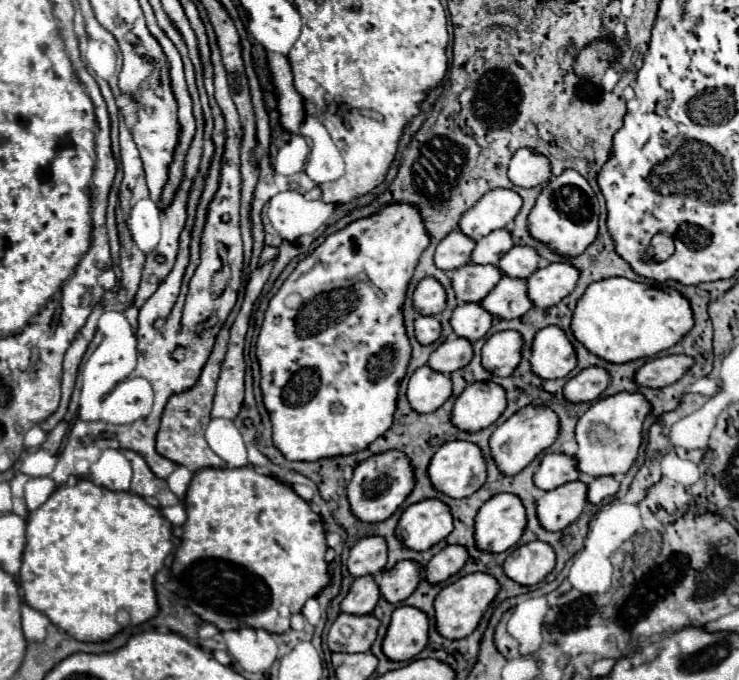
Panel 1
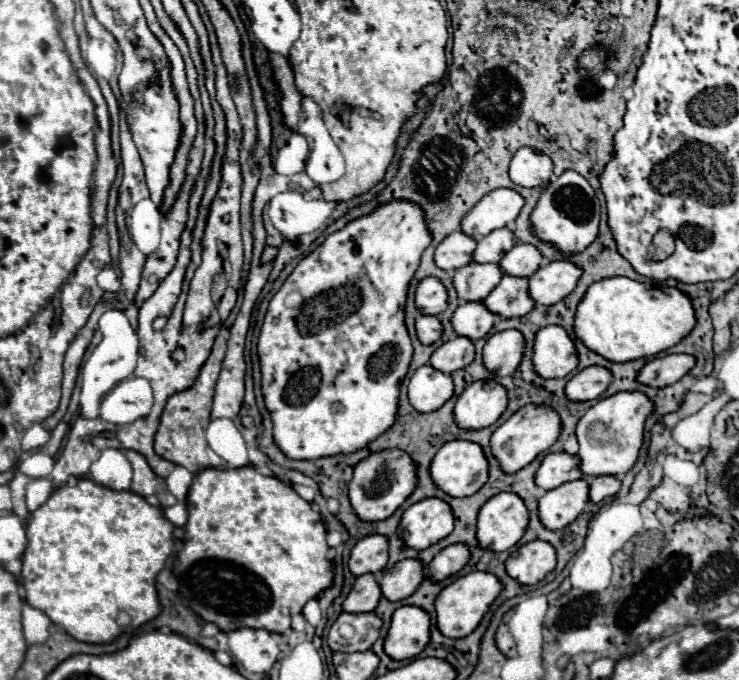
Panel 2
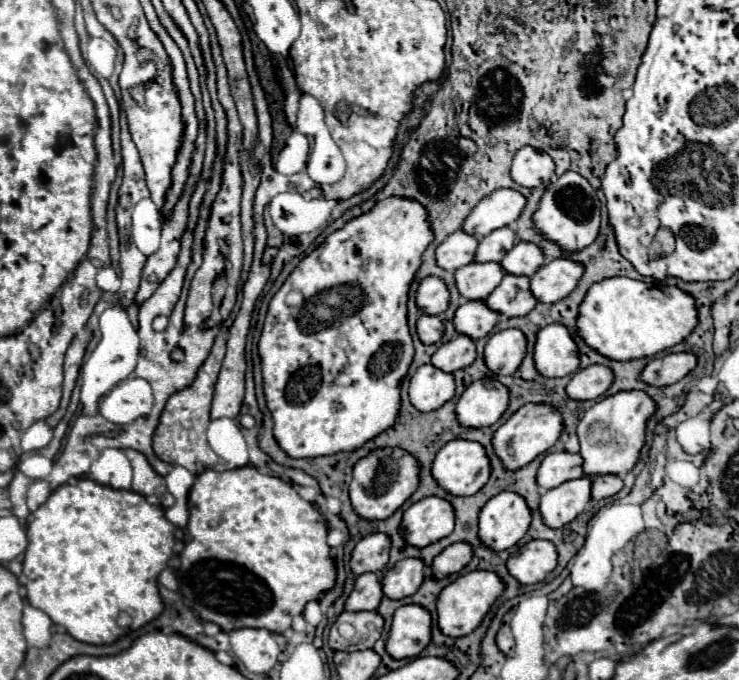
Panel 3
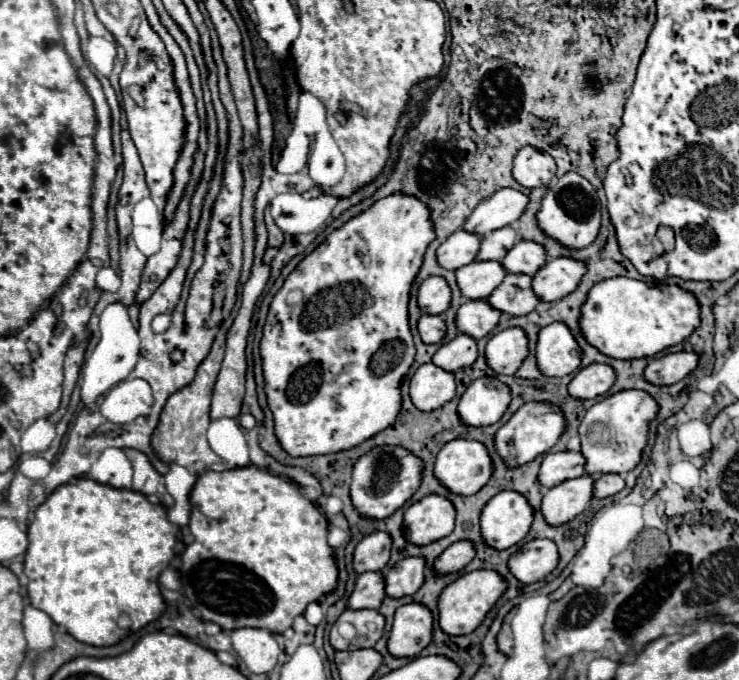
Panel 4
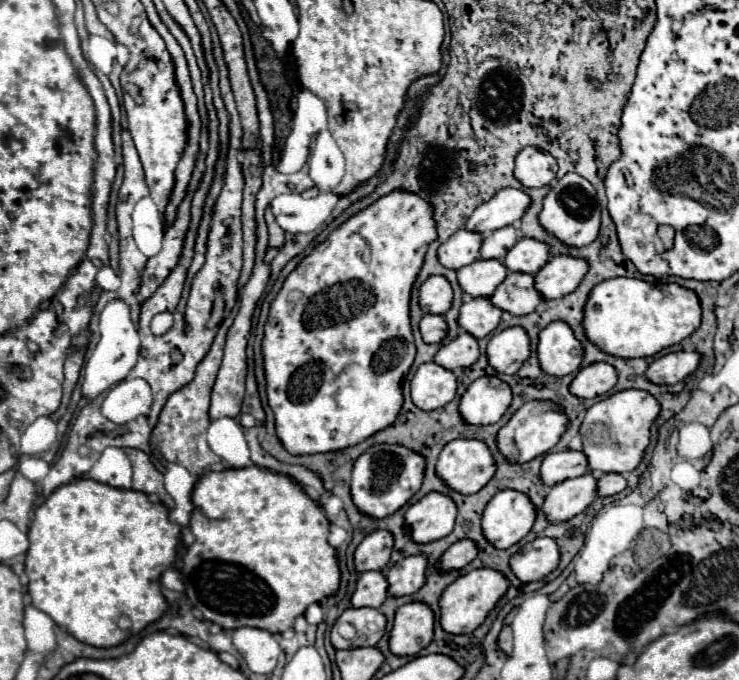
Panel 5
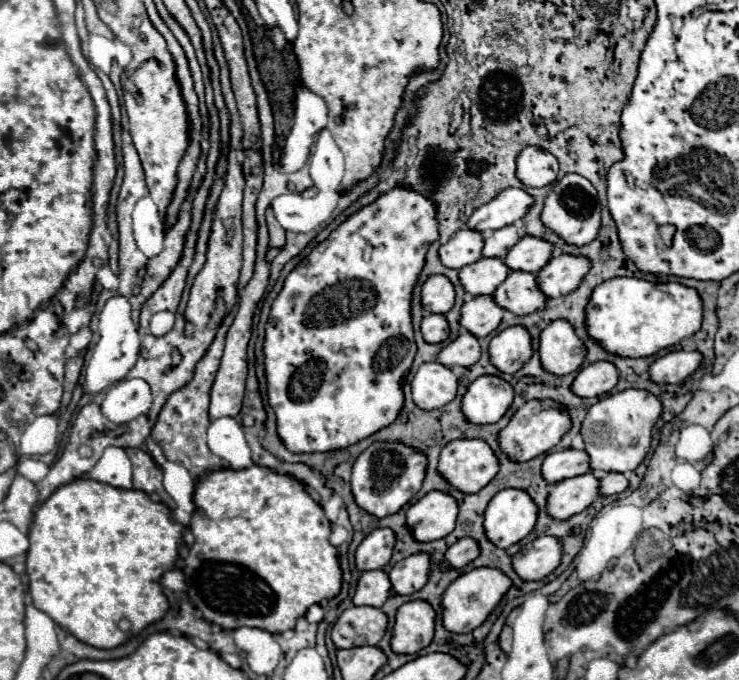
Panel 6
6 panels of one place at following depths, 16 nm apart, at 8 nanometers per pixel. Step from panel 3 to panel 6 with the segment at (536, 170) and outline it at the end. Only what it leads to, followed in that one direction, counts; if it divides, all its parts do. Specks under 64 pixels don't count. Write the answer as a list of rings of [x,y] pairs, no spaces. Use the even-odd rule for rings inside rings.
[[[526,146],[516,158],[516,178],[524,186],[546,186],[556,180],[558,160],[536,146]]]

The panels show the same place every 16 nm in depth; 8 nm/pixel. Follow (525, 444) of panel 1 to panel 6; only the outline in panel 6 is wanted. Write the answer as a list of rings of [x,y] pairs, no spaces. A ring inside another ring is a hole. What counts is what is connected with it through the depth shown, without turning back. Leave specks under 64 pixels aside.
[[[530,400],[526,402],[506,424],[506,428],[500,430],[500,450],[512,460],[512,462],[528,462],[534,456],[540,456],[554,448],[560,438],[570,428],[570,416],[556,406],[550,400]]]

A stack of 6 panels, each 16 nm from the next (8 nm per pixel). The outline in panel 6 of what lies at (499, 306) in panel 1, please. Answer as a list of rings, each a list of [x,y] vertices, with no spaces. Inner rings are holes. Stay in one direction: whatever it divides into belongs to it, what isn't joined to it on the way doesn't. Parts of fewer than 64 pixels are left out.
[[[510,272],[492,294],[492,300],[500,308],[518,316],[532,314],[546,304],[546,296],[536,288],[536,274],[528,272]]]

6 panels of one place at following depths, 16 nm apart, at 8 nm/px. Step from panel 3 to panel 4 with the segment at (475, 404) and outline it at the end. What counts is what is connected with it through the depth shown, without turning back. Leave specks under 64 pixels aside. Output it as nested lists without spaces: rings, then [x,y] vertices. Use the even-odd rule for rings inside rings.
[[[496,378],[474,380],[458,402],[458,416],[468,426],[490,426],[502,418],[510,404],[510,388]]]

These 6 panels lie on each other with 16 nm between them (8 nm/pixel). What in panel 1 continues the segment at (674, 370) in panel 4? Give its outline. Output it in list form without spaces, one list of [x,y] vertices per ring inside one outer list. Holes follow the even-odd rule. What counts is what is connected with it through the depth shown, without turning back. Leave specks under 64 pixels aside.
[[[688,356],[654,358],[636,370],[634,382],[638,386],[648,386],[648,388],[664,388],[680,380],[690,366],[692,360],[688,360]]]

